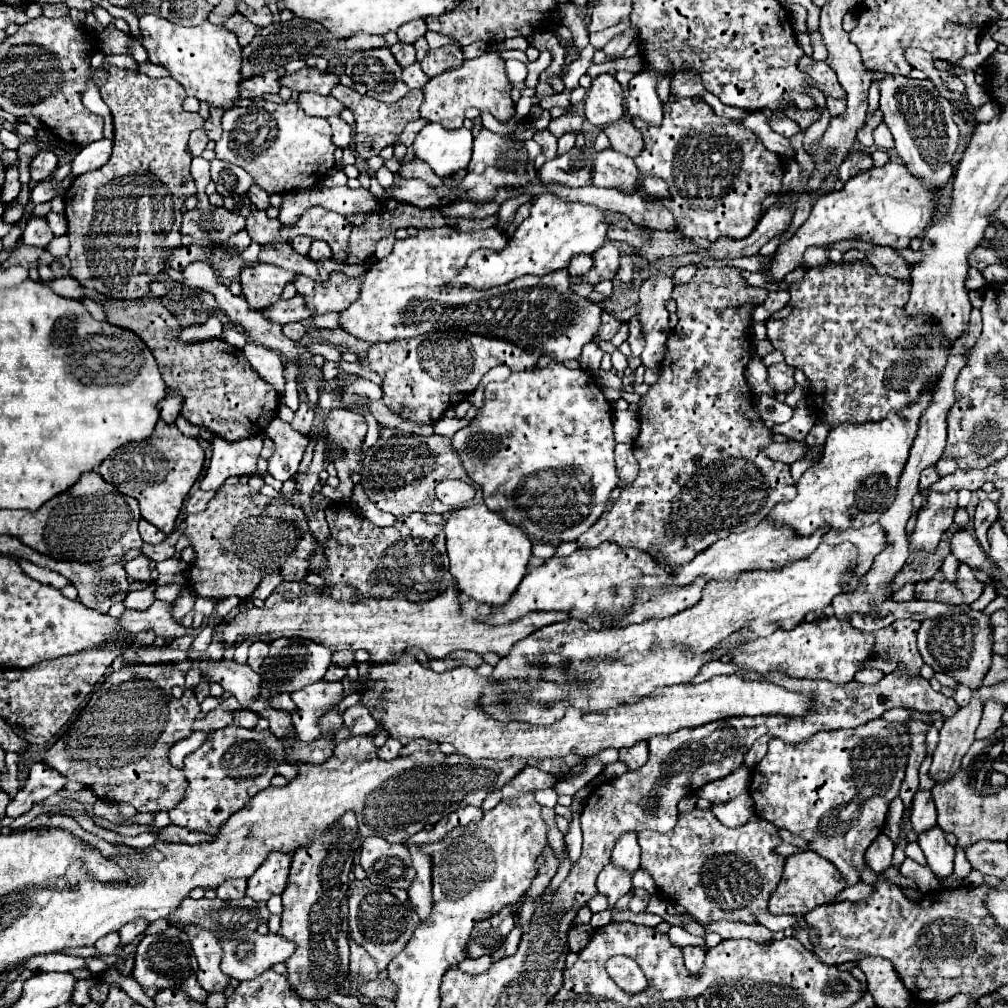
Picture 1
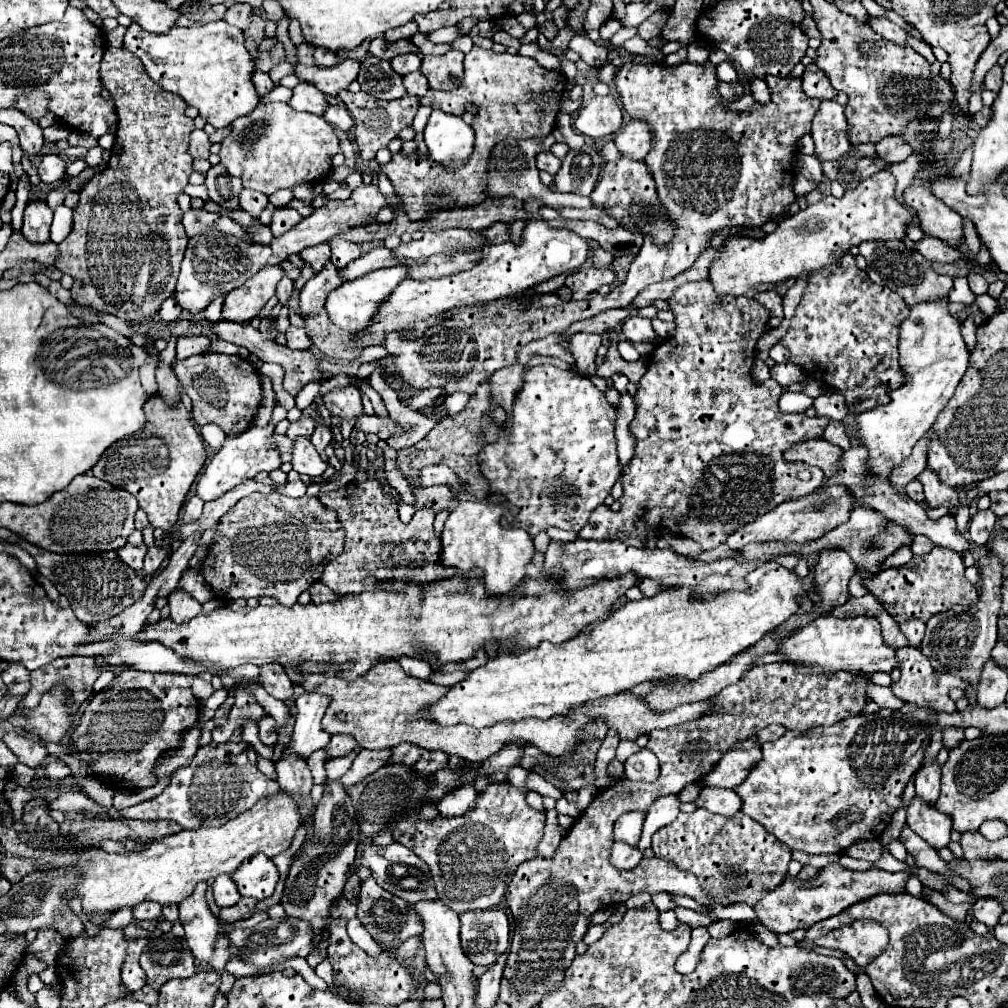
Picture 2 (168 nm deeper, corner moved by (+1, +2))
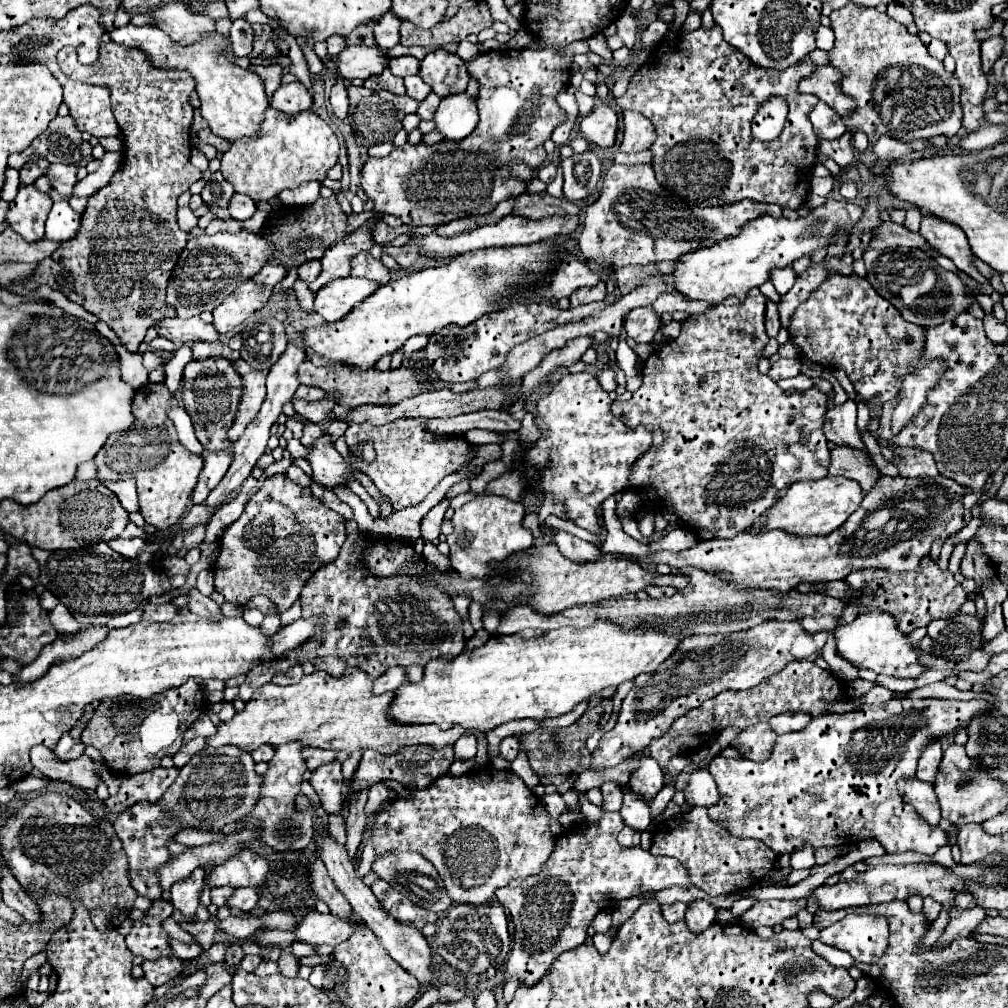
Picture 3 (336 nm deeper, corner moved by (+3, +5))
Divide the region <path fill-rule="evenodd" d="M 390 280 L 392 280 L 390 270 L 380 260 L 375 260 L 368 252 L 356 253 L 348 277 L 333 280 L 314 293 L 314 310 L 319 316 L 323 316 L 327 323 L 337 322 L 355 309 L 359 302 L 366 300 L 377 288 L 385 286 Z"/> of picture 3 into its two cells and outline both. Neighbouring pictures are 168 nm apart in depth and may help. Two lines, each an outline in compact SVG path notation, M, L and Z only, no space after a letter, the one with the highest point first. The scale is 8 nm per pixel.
M368 252L356 253L352 259L350 275L371 279L379 286L385 286L392 280L390 270L380 260L375 260Z
M363 277L338 278L314 293L314 310L327 323L337 322L379 287L373 280Z

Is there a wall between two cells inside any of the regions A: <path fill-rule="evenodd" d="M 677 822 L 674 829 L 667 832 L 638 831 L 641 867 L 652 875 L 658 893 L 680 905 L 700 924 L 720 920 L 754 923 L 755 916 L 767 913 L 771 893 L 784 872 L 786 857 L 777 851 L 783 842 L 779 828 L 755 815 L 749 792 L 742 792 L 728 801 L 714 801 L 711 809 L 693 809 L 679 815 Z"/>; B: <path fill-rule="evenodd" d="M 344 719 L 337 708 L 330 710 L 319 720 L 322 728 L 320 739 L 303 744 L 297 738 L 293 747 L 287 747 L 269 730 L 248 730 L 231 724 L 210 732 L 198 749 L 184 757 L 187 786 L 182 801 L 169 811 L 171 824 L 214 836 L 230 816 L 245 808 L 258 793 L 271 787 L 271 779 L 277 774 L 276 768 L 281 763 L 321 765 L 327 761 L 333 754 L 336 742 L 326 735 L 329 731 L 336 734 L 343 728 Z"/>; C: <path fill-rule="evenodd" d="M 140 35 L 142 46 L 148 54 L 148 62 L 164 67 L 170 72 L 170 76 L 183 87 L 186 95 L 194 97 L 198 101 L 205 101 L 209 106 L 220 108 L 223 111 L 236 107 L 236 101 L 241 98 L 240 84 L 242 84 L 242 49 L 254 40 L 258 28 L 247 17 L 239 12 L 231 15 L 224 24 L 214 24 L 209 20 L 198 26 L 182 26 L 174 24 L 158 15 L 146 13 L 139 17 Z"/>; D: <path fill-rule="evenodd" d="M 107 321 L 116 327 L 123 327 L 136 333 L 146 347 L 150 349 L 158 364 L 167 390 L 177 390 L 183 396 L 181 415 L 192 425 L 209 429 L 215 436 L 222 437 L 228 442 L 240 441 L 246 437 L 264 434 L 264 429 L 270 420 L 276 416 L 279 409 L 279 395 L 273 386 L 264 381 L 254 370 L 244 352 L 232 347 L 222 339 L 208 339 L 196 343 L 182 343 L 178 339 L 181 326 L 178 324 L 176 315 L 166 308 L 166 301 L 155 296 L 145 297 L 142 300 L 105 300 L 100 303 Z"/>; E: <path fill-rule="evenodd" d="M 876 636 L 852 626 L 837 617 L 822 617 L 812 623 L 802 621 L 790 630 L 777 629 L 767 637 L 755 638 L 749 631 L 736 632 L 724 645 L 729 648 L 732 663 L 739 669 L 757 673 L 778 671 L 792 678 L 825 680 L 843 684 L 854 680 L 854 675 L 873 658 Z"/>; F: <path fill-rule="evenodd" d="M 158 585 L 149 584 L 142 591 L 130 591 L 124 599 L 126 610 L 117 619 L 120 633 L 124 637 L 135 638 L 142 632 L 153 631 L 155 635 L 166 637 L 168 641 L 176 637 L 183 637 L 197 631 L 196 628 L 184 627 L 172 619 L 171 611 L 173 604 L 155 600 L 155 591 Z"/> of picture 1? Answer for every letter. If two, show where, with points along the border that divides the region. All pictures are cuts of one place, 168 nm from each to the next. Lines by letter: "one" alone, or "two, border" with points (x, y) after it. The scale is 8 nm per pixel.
A: two, border (711, 809), (711, 812), (723, 824), (729, 827), (742, 824), (754, 815)
B: one
C: two, border (222, 24), (233, 32), (238, 43), (243, 47)
D: one
E: one
F: two, border (155, 600), (144, 611), (126, 610)

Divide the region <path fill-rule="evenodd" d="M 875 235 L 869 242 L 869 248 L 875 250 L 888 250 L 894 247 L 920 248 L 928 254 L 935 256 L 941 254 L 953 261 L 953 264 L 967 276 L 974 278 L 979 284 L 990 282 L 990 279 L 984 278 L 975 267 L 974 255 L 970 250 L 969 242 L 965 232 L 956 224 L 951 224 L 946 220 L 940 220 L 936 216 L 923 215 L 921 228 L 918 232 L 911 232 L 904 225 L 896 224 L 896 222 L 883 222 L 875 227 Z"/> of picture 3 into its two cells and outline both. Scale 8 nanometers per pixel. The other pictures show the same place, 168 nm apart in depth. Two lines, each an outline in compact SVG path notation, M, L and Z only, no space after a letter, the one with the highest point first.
M923 215L918 232L932 248L937 249L938 254L950 258L961 272L965 272L979 284L990 282L975 267L967 235L959 226L936 216Z
M883 222L874 229L875 235L869 242L869 248L880 251L894 247L920 248L932 256L938 255L937 249L932 248L919 232L908 231L904 225Z

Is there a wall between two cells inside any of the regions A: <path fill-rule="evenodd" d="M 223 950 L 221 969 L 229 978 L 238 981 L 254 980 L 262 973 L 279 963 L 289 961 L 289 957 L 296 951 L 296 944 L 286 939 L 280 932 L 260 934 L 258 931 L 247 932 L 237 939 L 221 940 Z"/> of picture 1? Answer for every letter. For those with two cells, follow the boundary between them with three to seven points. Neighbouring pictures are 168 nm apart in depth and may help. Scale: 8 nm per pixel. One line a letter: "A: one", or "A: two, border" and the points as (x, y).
A: one

